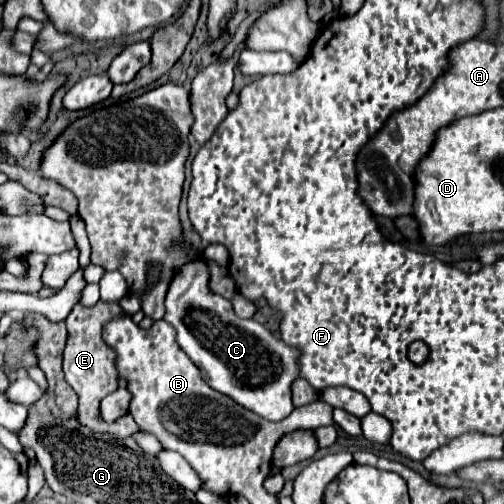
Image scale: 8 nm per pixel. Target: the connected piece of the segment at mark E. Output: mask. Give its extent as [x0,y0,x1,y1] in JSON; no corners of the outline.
[63,300,139,438]

